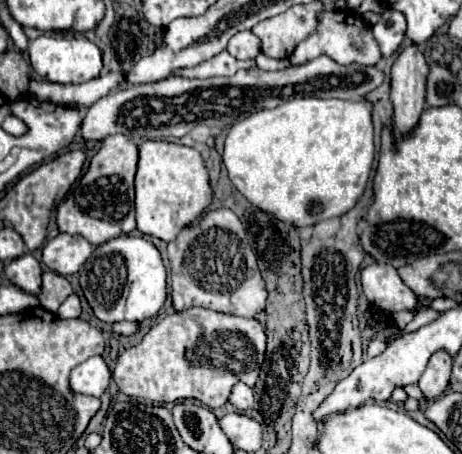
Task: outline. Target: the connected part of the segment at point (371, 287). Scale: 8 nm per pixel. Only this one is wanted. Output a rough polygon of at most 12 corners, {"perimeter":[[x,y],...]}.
{"perimeter":[[390,264],[362,270],[372,306],[386,312],[414,310],[412,290]]}

